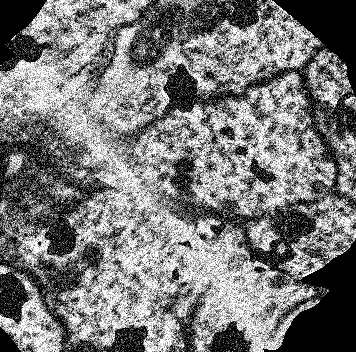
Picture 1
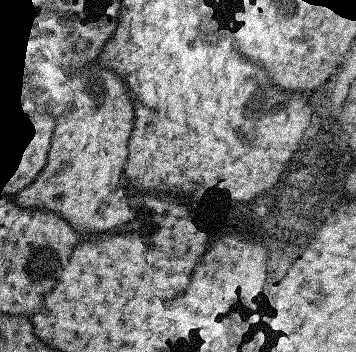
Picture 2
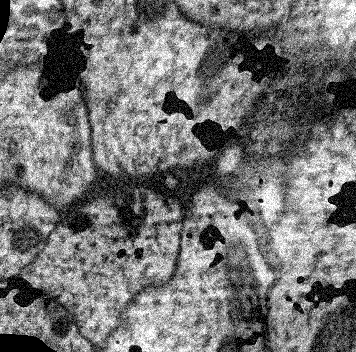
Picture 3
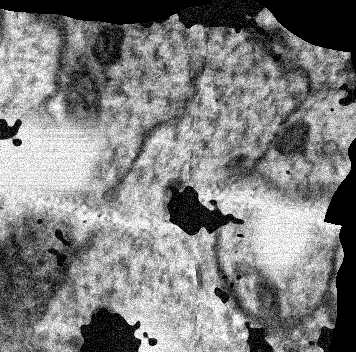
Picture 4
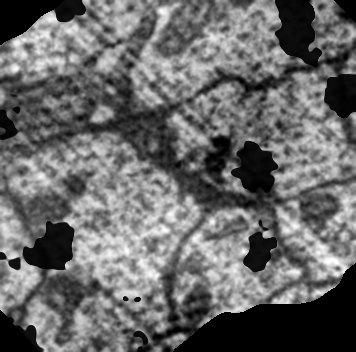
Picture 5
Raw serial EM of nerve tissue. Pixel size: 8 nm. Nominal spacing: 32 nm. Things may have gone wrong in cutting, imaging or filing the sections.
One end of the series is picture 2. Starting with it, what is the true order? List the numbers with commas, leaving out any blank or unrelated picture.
2, 1, 4, 5, 3

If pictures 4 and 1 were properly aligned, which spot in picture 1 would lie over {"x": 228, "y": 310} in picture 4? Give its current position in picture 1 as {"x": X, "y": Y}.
{"x": 173, "y": 347}

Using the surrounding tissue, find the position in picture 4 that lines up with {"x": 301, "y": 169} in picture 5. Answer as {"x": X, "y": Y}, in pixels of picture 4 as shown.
{"x": 260, "y": 123}

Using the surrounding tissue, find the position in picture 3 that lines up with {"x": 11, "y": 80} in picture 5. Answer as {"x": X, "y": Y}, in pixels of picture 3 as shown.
{"x": 331, "y": 119}

